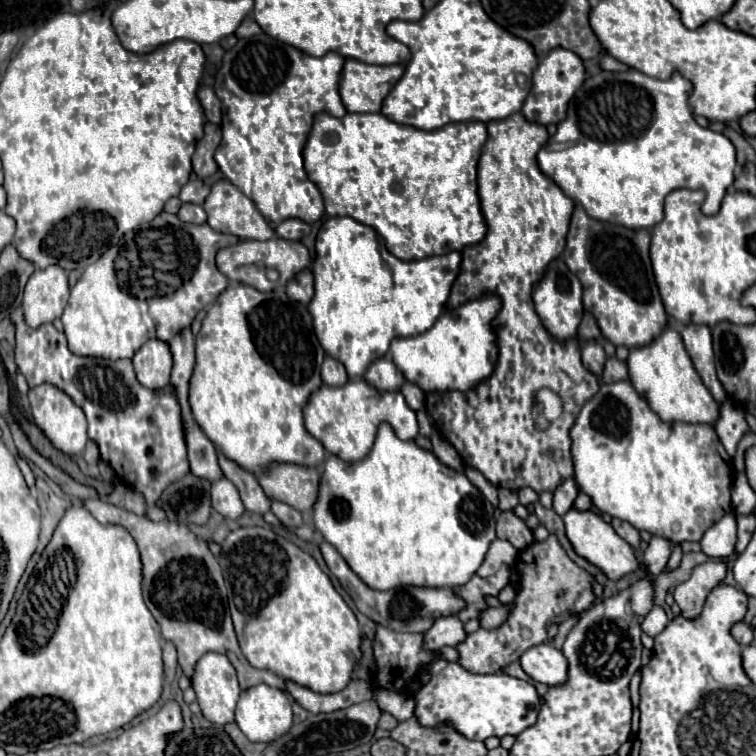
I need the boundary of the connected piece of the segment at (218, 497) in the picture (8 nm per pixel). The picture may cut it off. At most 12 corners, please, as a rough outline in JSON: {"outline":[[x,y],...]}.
{"outline":[[231,480],[211,484],[211,504],[225,518],[239,518],[245,506]]}

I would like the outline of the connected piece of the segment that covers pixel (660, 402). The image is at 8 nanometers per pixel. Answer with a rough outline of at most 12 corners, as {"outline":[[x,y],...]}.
{"outline":[[681,336],[629,350],[631,384],[661,420],[711,424],[721,404]]}

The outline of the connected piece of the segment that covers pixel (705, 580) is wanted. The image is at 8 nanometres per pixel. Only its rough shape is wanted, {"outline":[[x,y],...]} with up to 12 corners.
{"outline":[[721,560],[695,566],[675,588],[681,614],[695,618],[707,594],[725,578]]}

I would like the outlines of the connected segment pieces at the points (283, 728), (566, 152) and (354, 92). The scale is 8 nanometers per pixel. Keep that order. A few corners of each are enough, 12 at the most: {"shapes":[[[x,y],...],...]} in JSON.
{"shapes":[[[267,684],[241,692],[235,722],[251,742],[279,740],[291,700]],[[599,72],[539,150],[585,212],[653,228],[715,216],[737,154],[693,84]],[[345,60],[347,112],[379,112],[405,66]]]}

